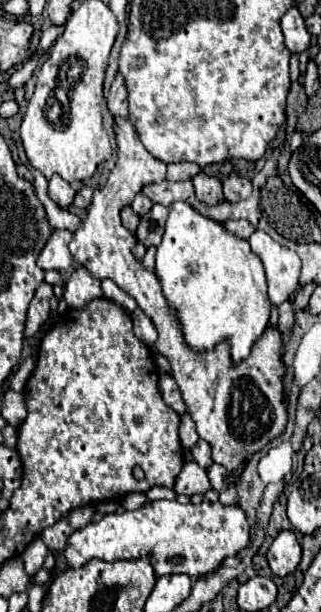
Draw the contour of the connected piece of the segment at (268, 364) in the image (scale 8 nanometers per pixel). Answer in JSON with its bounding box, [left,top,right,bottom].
[70,117,288,471]

